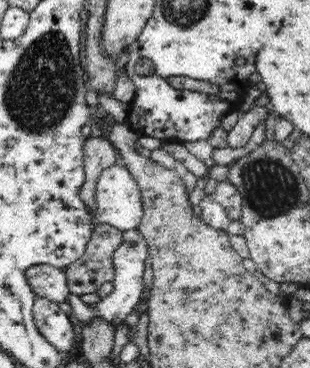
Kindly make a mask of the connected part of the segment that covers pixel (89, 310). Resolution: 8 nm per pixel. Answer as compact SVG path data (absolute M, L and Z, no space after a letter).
M137 229L123 231L125 241L117 247L117 251L113 253L115 260L115 277L112 284L114 285L111 295L107 295L105 299L98 303L87 304L79 300L79 296L69 295L69 302L72 307L74 316L81 324L81 327L91 326L94 322L101 320L113 327L123 326L128 315L136 307L142 295L142 277L143 277L143 262L148 255L148 247L144 237Z

